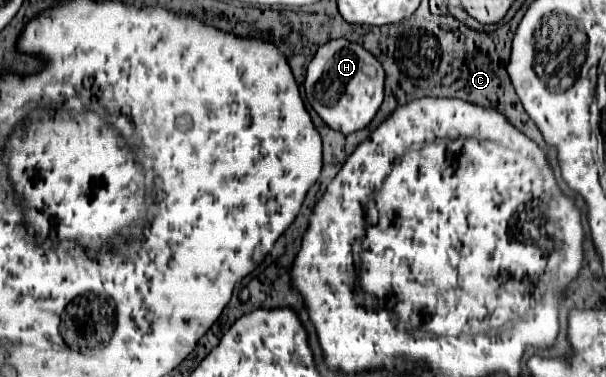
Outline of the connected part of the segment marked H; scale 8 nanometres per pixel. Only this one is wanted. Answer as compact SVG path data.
M343 38L329 40L317 50L315 58L307 66L305 96L327 126L351 134L363 130L383 104L383 78L385 72L371 52Z

